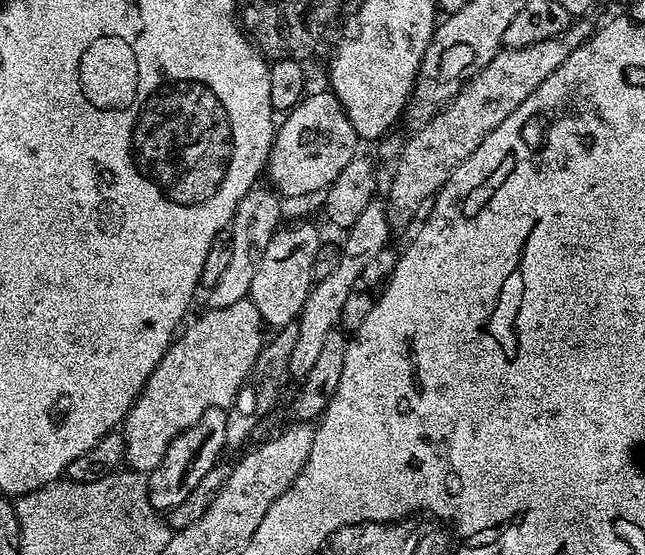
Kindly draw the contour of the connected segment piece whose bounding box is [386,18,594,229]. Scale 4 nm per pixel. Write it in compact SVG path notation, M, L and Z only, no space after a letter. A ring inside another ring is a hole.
M577 19L562 34L546 42L534 42L534 46L525 48L504 48L497 52L481 72L474 73L462 85L459 94L437 116L415 129L409 140L403 141L400 154L394 161L396 169L392 172L392 185L386 199L388 223L393 229L406 227L415 218L416 211L420 207L423 209L440 191L452 171L466 162L478 146L482 146L482 138L486 138L494 126L502 126L502 122L506 122L506 118L510 118L510 114L514 114L514 110L534 94L536 87L550 78L566 58L570 58L575 48L585 44L594 31L593 25L586 21Z

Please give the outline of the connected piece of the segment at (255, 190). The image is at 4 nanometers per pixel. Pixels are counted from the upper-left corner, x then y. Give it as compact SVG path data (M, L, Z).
M253 186L238 202L236 212L232 215L230 225L230 239L232 242L232 257L230 266L222 273L222 278L207 293L208 308L221 308L222 306L234 306L234 302L249 299L254 282L254 270L266 250L270 246L270 238L281 227L280 203L281 197L271 187Z

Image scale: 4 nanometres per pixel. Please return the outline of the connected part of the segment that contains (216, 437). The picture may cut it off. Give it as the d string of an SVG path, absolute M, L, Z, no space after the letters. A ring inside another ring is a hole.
M211 408L198 418L192 426L170 442L162 462L153 472L147 473L148 478L148 500L153 508L167 510L178 506L202 478L206 478L208 471L221 459L220 450L225 449L227 414L223 408Z

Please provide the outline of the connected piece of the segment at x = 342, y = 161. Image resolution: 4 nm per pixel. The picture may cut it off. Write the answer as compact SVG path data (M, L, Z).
M331 90L305 95L304 99L279 121L272 137L272 149L268 155L266 165L266 180L281 197L308 196L311 192L319 193L327 189L329 184L338 178L338 174L352 160L357 159L356 144L358 137L354 126L350 126L350 118L346 118L346 110L338 102L338 98Z

